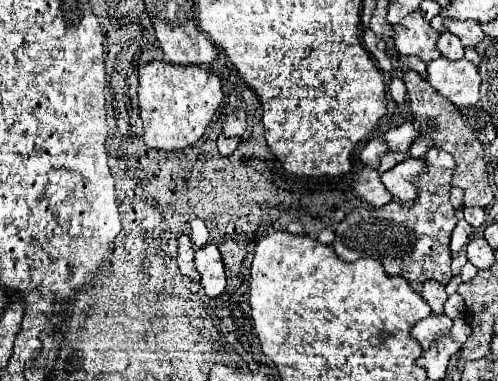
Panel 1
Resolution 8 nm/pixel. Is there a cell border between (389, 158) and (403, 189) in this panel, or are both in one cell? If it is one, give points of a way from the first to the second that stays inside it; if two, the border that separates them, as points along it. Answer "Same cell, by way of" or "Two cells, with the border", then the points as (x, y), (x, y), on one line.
Two cells, with the border (381, 175), (384, 172), (387, 172), (388, 170), (394, 168), (396, 164), (399, 164), (404, 160), (408, 160), (408, 158), (411, 157)

